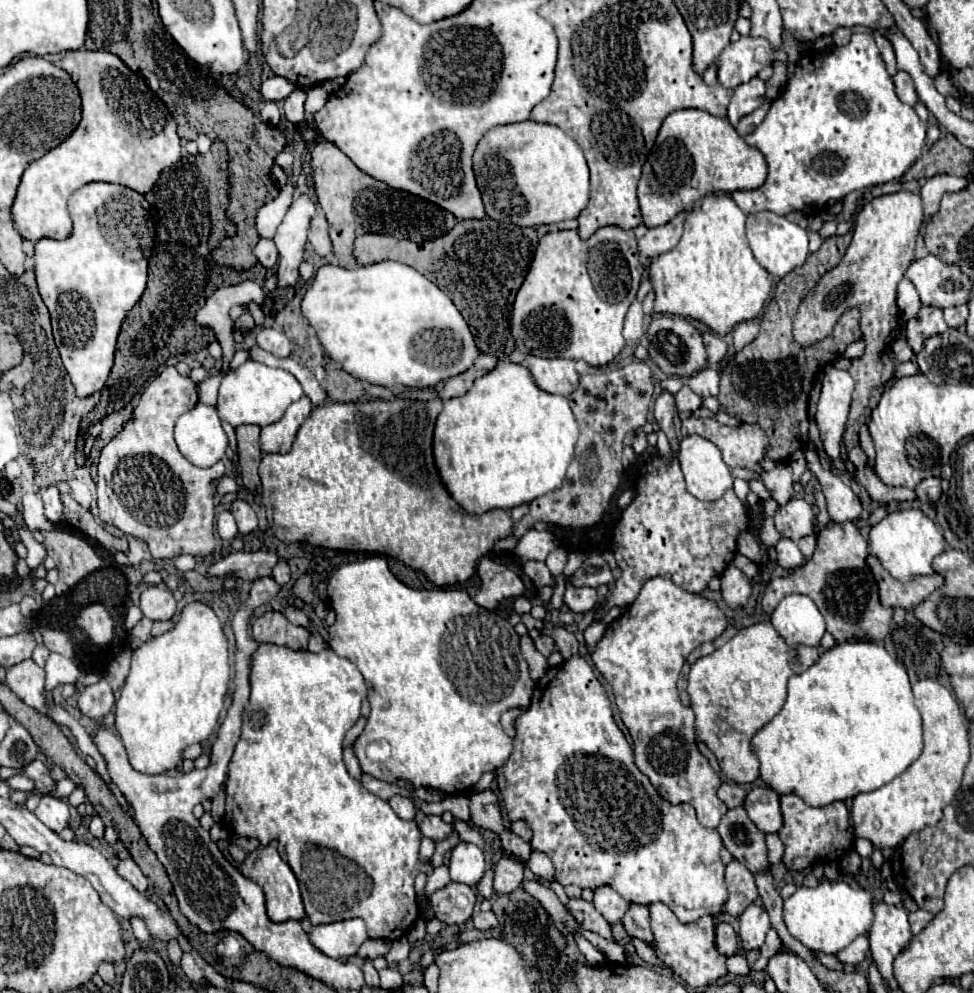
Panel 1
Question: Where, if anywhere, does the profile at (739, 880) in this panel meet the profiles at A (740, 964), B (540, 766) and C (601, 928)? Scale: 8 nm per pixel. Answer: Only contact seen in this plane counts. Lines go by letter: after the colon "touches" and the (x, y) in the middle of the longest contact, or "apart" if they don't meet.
A: apart
B: touches (726, 887)
C: apart

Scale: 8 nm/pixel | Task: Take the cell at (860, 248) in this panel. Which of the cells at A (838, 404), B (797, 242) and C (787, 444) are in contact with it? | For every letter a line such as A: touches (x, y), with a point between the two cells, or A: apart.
A: touches (848, 410)
B: apart
C: touches (833, 329)

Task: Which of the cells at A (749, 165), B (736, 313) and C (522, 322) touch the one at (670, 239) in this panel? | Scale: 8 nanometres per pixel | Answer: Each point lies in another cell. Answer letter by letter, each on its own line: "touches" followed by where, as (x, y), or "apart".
A: touches (668, 220)
B: touches (677, 243)
C: touches (638, 254)

